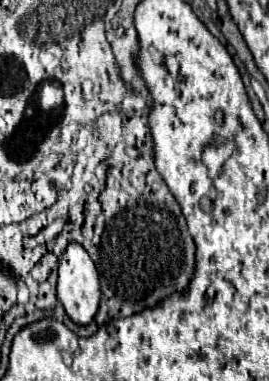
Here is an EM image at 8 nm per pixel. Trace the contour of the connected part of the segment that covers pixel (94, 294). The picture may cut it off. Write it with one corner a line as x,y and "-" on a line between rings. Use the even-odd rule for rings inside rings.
70,242
66,252
62,254
60,268
58,268
58,300
64,304
66,314
76,324
90,324
94,314
98,312
100,304
100,278
96,272
96,266
82,244

